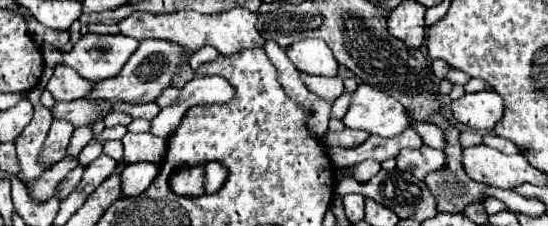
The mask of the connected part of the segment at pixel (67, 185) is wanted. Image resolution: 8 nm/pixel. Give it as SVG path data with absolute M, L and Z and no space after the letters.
M77 165L63 181L61 181L61 189L59 189L59 195L61 195L61 199L65 199L73 189L75 189L75 185L81 181L81 175L83 175L83 171L85 171L85 167L83 165Z

